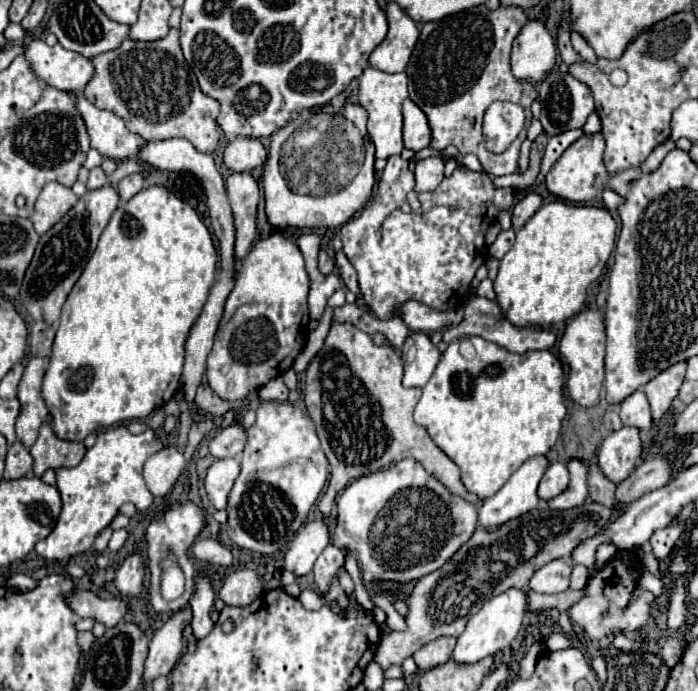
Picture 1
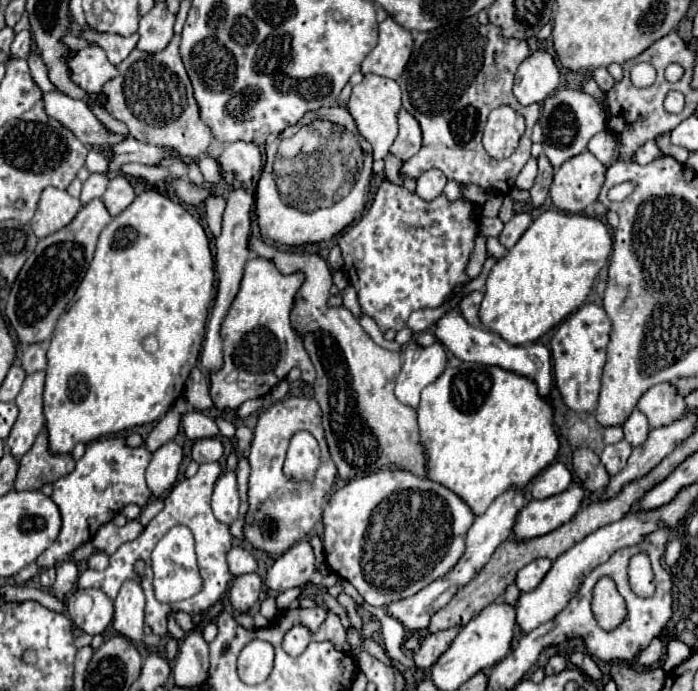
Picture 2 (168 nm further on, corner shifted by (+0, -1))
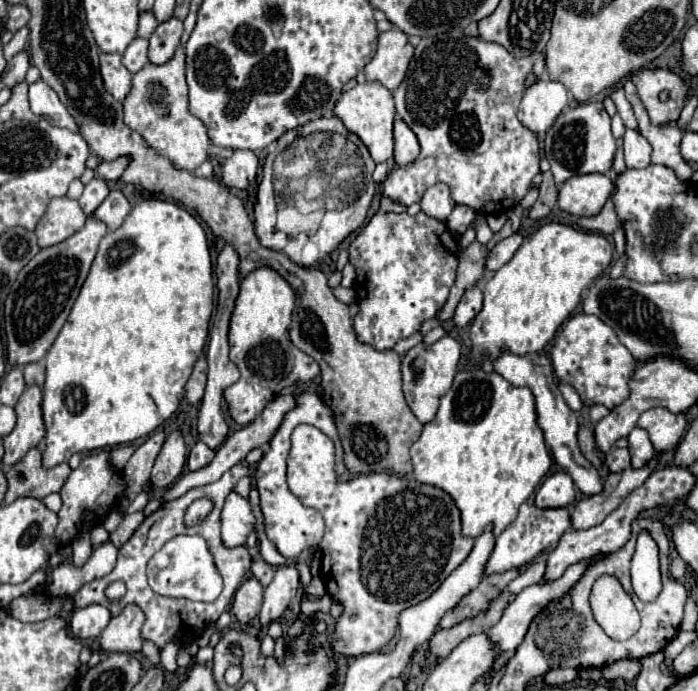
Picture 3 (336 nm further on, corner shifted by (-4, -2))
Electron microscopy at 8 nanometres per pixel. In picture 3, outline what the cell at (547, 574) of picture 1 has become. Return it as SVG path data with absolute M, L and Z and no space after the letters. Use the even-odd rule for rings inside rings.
M536 559L528 571L524 571L522 575L518 575L514 581L510 581L508 585L508 591L510 593L520 593L524 587L528 585L534 585L534 583L540 583L544 579L544 571L546 571L546 559Z

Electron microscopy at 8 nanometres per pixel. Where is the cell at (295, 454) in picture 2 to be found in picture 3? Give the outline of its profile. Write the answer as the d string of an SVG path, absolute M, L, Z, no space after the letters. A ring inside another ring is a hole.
M298 425L292 433L292 449L288 457L288 487L306 507L318 509L324 517L326 531L320 541L320 577L328 595L344 605L344 613L338 617L332 647L334 653L352 657L380 651L394 637L398 613L430 597L442 585L442 581L468 557L474 539L462 535L460 509L444 489L392 473L370 473L352 477L348 481L338 481L332 467L334 443L312 425Z

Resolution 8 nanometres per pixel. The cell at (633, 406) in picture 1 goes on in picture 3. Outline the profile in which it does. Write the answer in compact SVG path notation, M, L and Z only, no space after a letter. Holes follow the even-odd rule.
M634 427L634 431L628 435L628 449L630 449L630 455L632 455L634 467L642 467L656 453L646 429L642 429L642 427Z

